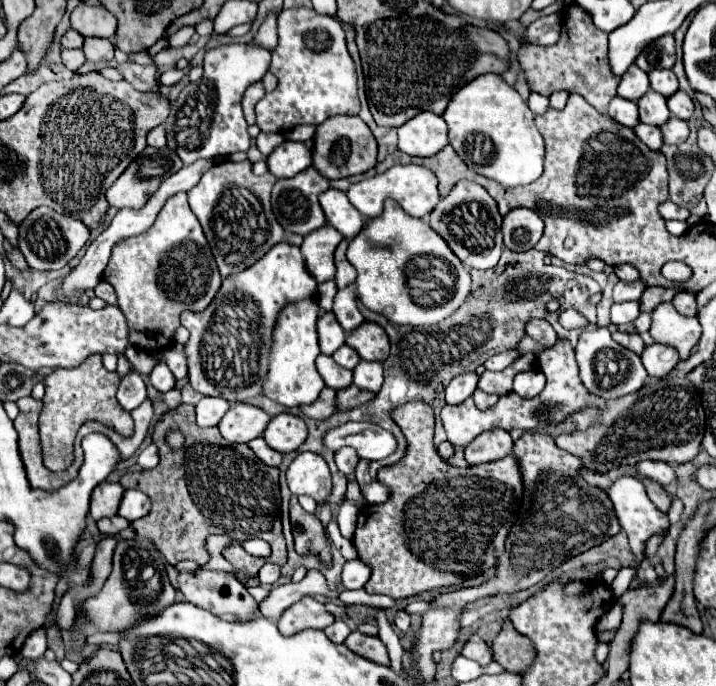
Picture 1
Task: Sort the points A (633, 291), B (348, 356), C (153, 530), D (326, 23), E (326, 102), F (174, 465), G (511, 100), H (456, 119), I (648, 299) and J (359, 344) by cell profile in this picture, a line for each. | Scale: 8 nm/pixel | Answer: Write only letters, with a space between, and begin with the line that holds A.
A
B
C F
D E
G H
I
J

